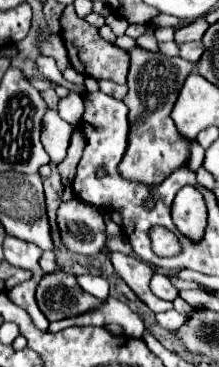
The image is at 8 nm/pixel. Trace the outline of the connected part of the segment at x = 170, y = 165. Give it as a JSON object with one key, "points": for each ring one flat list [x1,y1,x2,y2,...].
{"points":[[138,46,130,50,130,72,128,72,128,94,124,98,130,108,130,144,118,170,124,178,138,180,144,184,160,184,178,166,190,158,190,140,182,138,170,116,180,88,186,76,194,70,194,64,182,58,166,58,162,54,150,54]]}

